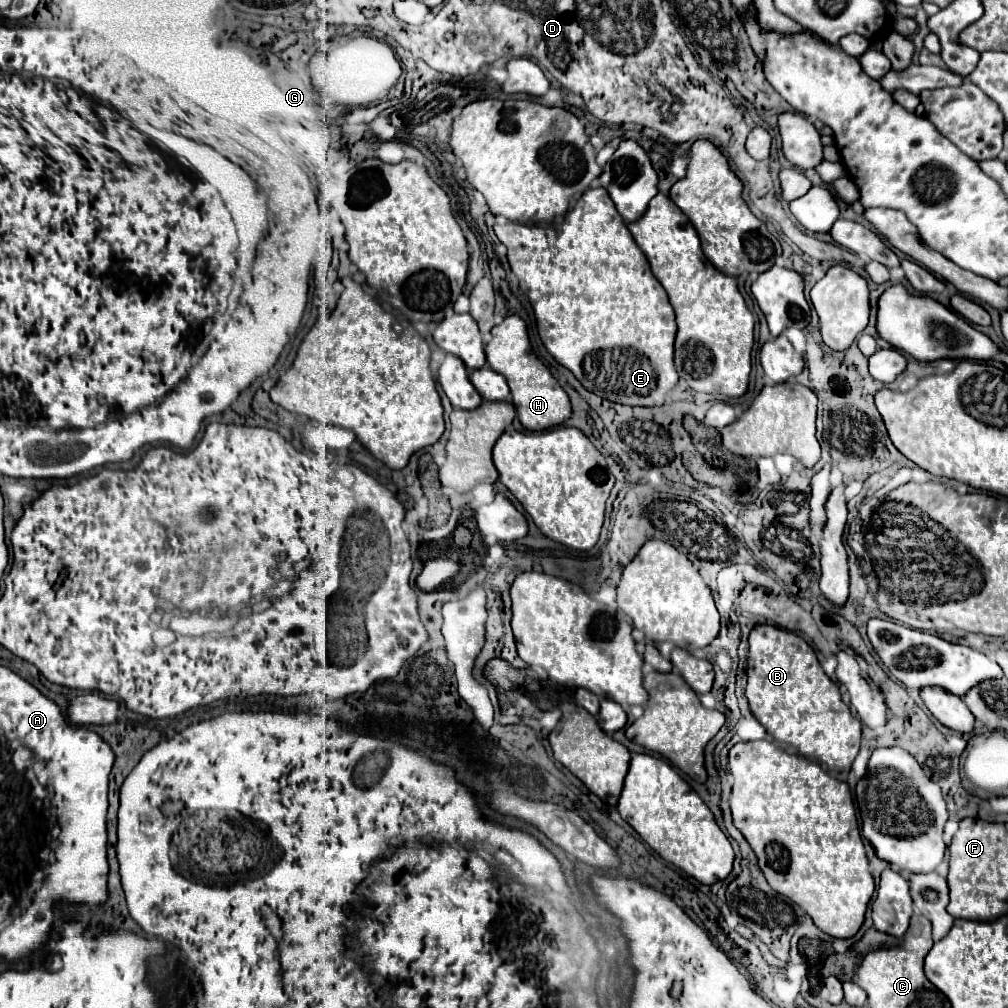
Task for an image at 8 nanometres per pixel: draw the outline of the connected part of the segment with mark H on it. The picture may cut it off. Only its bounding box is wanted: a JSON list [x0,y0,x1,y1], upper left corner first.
[485,315,571,431]

